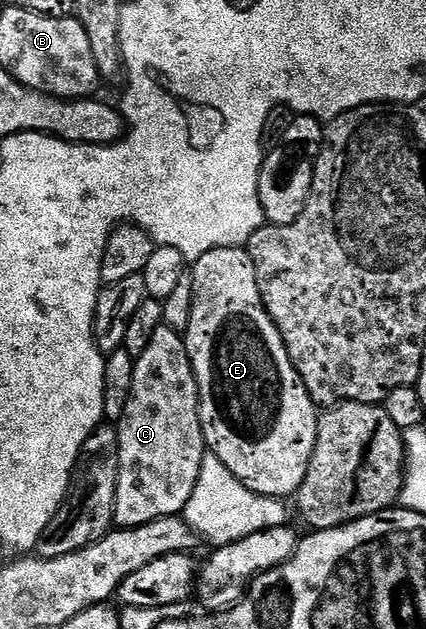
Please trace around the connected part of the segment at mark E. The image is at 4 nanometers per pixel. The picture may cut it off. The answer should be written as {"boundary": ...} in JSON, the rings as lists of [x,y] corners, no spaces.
{"boundary":[[[225,247],[224,249],[212,249],[204,251],[200,258],[193,260],[192,274],[194,284],[192,285],[192,321],[188,321],[188,329],[184,332],[186,341],[186,352],[190,358],[190,364],[194,367],[194,376],[198,382],[198,408],[200,409],[200,421],[202,422],[202,432],[206,438],[206,446],[209,454],[216,456],[224,465],[236,476],[241,483],[252,493],[257,495],[267,495],[273,499],[283,501],[297,496],[300,485],[308,473],[308,465],[312,461],[312,453],[316,449],[318,440],[318,416],[319,408],[316,406],[314,398],[308,393],[300,373],[292,365],[288,357],[286,342],[282,340],[282,335],[278,331],[277,325],[272,321],[272,317],[266,312],[266,306],[262,304],[260,289],[256,281],[256,269],[254,262],[246,247]]]}

